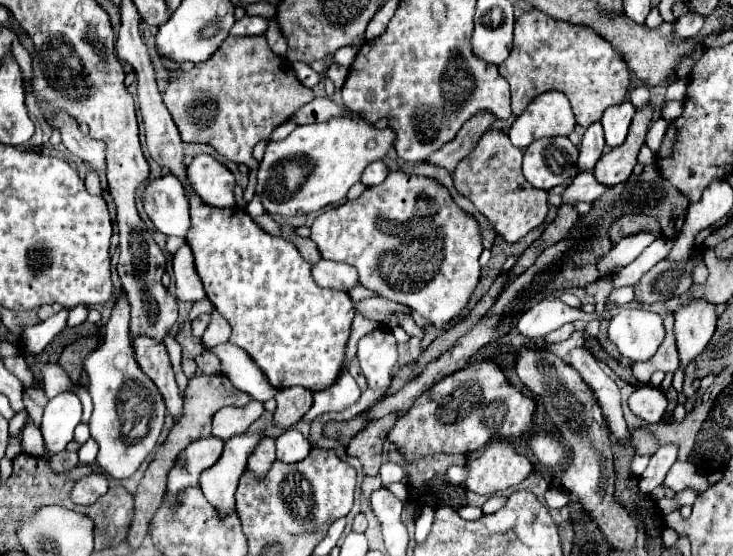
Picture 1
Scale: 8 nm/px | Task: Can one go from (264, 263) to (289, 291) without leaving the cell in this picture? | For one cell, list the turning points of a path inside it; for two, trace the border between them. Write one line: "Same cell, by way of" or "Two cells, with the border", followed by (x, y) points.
Same cell, by way of (273, 272)

